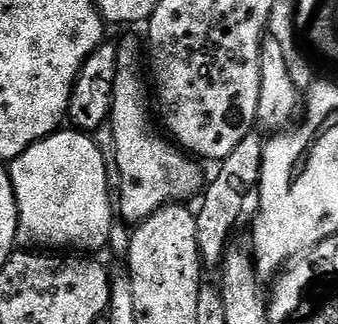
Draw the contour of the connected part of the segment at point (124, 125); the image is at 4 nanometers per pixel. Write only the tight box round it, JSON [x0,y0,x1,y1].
[109,38,205,224]

